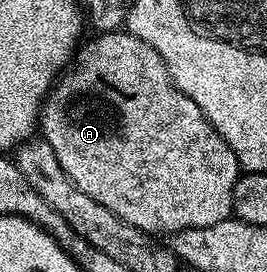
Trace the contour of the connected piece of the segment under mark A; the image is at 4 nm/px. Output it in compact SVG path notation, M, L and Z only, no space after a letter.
M125 30L103 32L93 38L94 41L86 46L84 44L77 51L69 67L55 80L40 113L41 139L46 140L48 146L52 146L52 150L56 150L56 162L60 162L66 177L76 186L80 186L80 190L84 190L84 194L88 194L88 198L96 198L96 202L100 202L100 206L108 206L108 210L112 210L112 214L124 218L124 222L136 226L141 232L147 234L158 234L154 232L173 234L189 228L216 226L216 222L231 219L234 210L232 190L240 175L240 165L236 154L230 149L228 142L224 142L221 134L214 129L212 122L200 110L200 106L196 106L196 102L192 102L192 98L188 98L188 94L184 94L175 86L174 79L168 74L168 66L164 66L164 58L160 58L160 54L156 54L156 50L152 50L152 46L148 46L148 42L136 38Z

